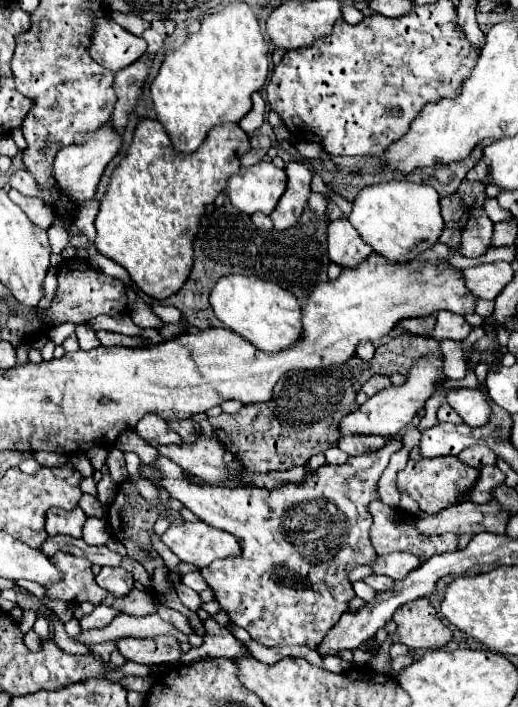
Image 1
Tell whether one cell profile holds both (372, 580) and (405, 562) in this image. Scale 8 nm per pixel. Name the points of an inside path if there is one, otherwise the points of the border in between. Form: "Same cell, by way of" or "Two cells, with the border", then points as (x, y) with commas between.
Two cells, with the border (373, 574), (387, 575), (388, 577), (391, 577), (394, 580)

